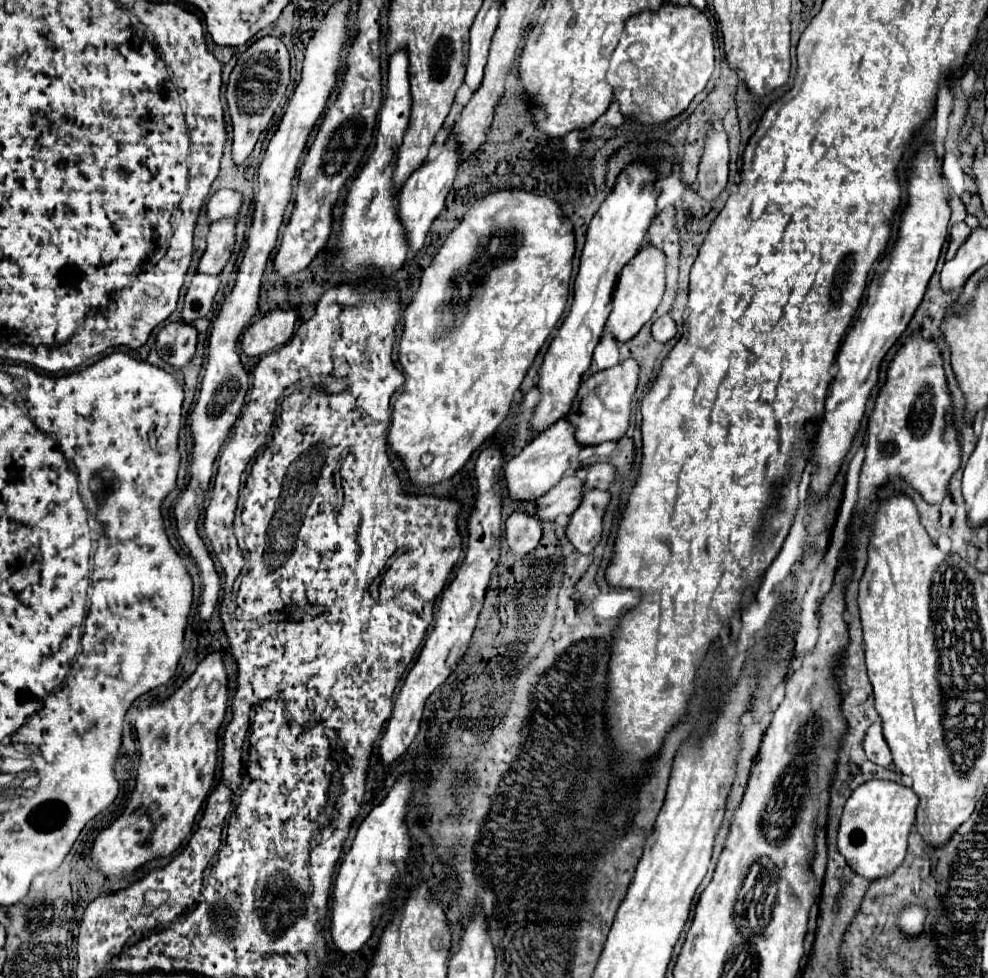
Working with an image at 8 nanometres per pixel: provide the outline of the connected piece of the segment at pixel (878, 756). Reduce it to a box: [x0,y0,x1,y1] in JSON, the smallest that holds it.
[863,720,891,768]

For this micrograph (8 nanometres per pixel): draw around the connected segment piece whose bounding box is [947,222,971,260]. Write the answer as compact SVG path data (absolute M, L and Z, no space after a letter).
M957 222L957 224L951 226L951 240L949 240L949 250L947 250L947 260L951 260L955 256L955 252L967 240L969 234L971 234L971 228L965 222Z

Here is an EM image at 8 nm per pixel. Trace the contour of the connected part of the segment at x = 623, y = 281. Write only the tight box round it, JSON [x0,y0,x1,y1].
[607,244,667,342]

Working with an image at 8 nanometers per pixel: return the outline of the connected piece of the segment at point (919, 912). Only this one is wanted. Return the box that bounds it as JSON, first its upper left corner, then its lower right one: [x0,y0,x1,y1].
[897,906,925,934]

